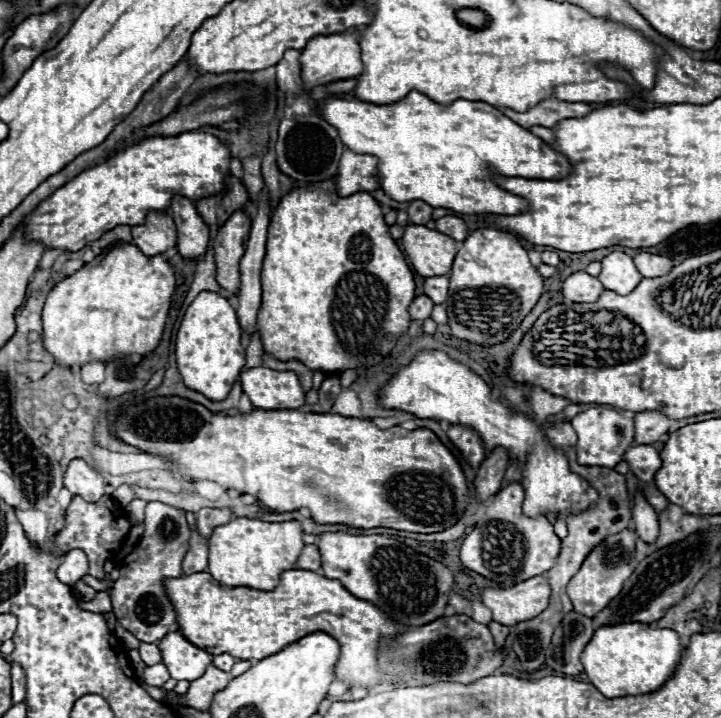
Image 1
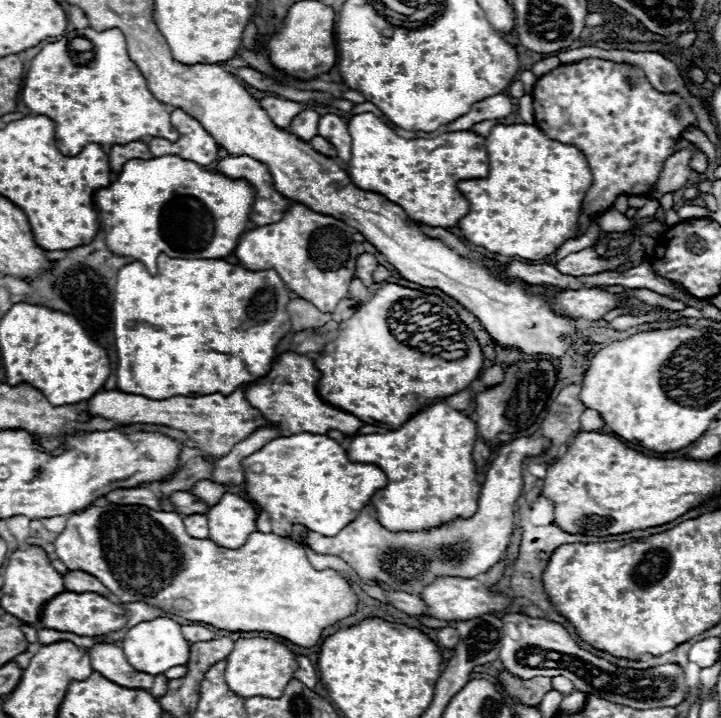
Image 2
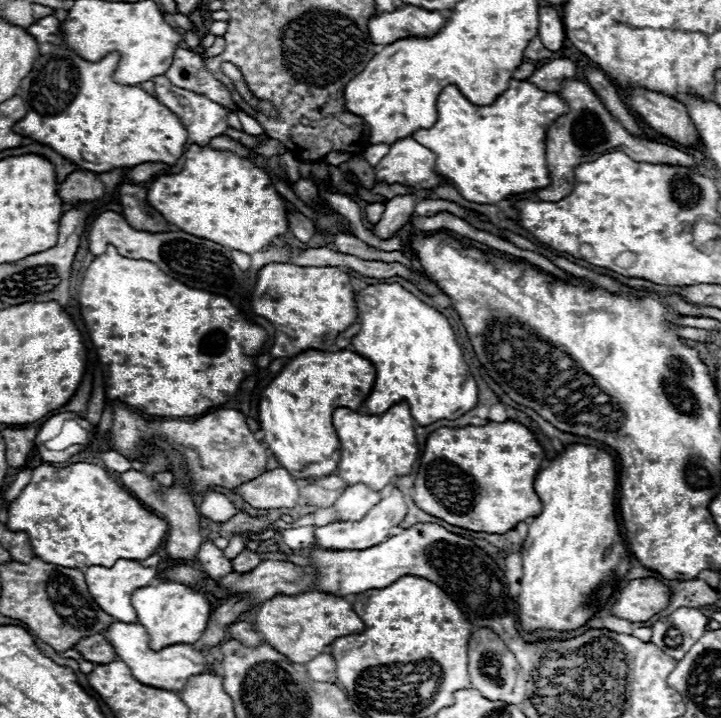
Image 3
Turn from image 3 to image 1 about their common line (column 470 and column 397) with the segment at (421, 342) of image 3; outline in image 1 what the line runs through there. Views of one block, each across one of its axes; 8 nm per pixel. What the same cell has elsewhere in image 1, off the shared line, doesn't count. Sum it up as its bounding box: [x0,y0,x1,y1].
[380,350,598,516]

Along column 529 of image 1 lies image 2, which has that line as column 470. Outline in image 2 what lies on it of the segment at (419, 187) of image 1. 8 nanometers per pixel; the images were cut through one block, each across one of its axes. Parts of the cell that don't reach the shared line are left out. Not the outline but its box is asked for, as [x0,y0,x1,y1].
[348,112,488,228]

